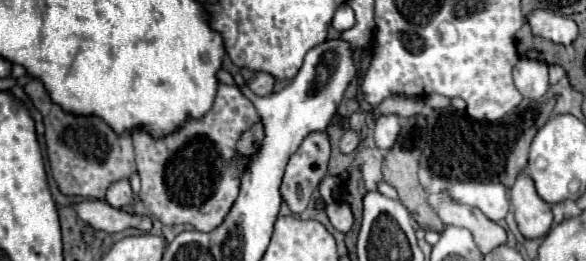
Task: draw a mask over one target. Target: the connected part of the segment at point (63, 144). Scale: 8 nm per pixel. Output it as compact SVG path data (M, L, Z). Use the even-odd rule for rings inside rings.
M26 83L24 93L44 117L44 139L52 177L64 195L82 199L104 199L110 183L116 183L118 179L130 179L134 173L138 173L134 163L134 147L128 133L116 135L100 117L76 117L64 113L50 101L42 83Z

